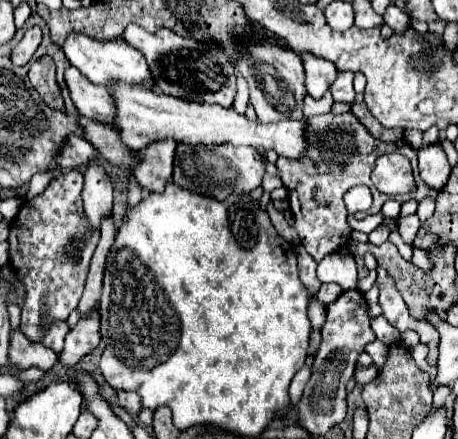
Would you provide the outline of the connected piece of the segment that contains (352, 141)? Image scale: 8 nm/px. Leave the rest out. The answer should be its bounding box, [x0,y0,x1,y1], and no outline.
[277,114,437,262]

